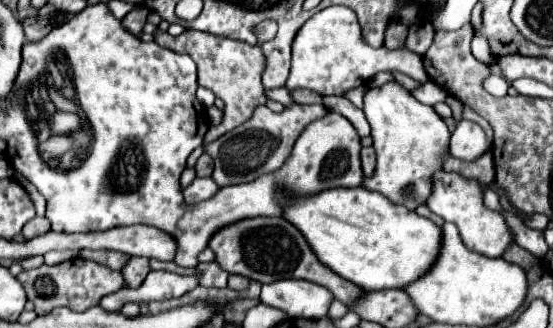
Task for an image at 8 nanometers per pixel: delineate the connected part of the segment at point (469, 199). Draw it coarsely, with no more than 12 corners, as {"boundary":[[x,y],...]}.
{"boundary":[[435,174],[429,210],[457,224],[463,244],[499,258],[513,244],[485,186]]}

